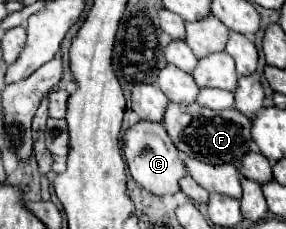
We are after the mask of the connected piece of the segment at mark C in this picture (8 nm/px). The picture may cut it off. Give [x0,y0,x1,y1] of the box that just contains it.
[122,122,186,196]

